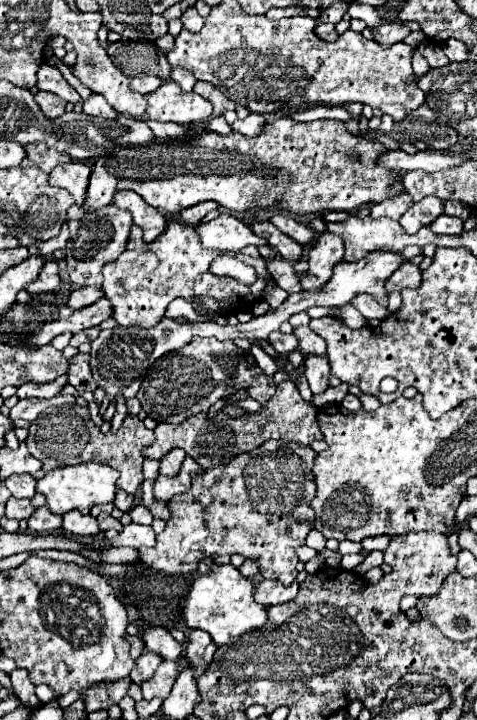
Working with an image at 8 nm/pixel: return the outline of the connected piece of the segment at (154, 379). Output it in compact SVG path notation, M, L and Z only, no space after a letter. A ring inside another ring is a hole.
M198 338L198 340L192 340L190 344L186 344L184 348L180 348L178 352L168 352L166 356L162 356L162 360L156 360L152 364L152 368L148 370L136 398L140 400L142 410L152 420L156 420L156 422L184 422L186 418L190 418L198 412L206 412L218 400L228 398L240 390L246 390L250 398L258 400L260 404L266 404L274 396L276 384L274 384L272 376L266 376L262 372L262 368L246 364L244 350L240 350L234 342L220 342L216 338Z

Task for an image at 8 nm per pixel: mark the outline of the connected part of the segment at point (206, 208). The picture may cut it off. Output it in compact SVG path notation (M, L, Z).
M202 202L202 204L196 204L196 206L192 206L192 208L182 210L182 212L180 212L180 220L182 220L184 224L196 226L196 224L202 222L202 218L204 218L208 212L212 212L212 210L216 210L216 208L220 208L216 202Z

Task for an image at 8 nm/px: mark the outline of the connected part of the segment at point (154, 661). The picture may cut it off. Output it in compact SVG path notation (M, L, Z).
M144 652L144 654L136 660L136 668L130 672L130 680L136 682L136 684L148 680L150 676L154 676L154 672L156 672L156 668L158 668L160 662L162 662L162 658L160 658L158 654L154 654L154 652Z

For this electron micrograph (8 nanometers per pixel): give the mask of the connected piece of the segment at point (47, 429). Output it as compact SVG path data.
M66 404L66 406L52 406L46 408L28 428L28 450L34 458L38 458L44 466L44 472L68 466L68 464L82 464L82 462L100 462L100 464L108 464L112 468L116 468L120 472L118 478L118 488L126 490L128 494L134 494L144 476L142 476L142 464L144 464L144 456L142 450L146 446L150 446L154 442L154 432L147 429L143 421L136 415L128 415L121 428L114 434L109 431L102 434L100 428L92 422L90 412L86 406L78 406L78 404Z

